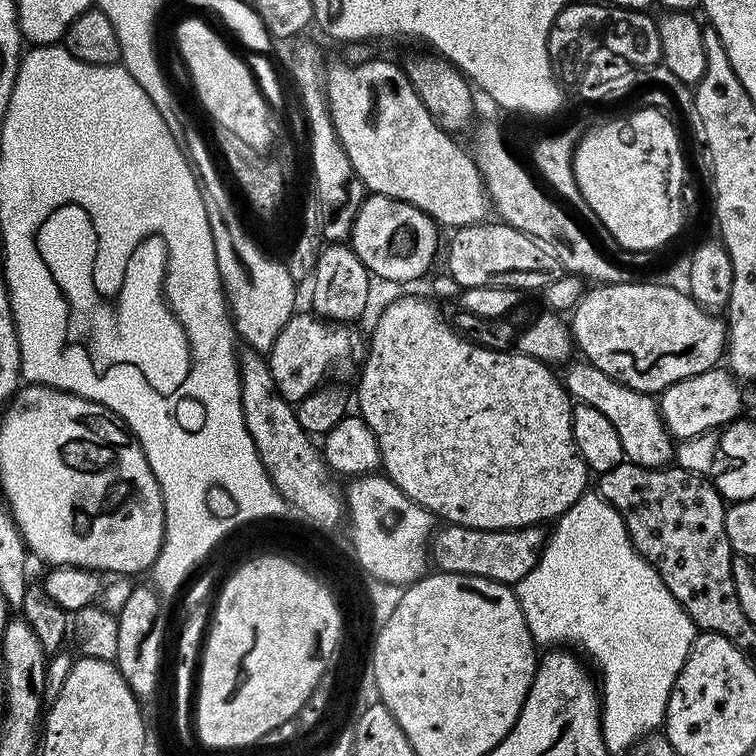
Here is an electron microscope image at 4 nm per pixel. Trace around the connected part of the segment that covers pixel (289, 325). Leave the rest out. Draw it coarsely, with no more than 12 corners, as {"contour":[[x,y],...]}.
{"contour":[[293,314],[266,353],[296,406],[350,363],[355,327]]}

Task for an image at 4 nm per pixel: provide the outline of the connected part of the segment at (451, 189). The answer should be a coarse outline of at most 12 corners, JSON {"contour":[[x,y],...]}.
{"contour":[[336,62],[334,130],[369,193],[448,230],[490,212],[475,159],[399,63]]}

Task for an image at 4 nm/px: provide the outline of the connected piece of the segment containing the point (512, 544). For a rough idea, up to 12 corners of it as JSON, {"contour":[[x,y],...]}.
{"contour":[[539,524],[435,529],[439,571],[515,586],[546,539]]}

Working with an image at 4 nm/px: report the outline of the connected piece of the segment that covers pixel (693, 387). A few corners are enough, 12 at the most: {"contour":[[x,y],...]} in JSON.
{"contour":[[727,367],[659,393],[677,441],[715,433],[741,415],[745,397]]}

